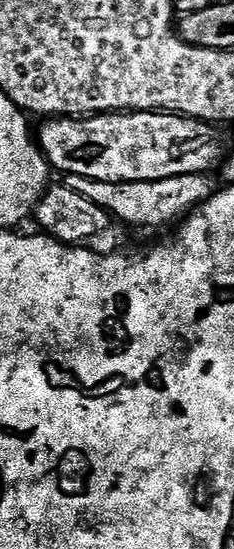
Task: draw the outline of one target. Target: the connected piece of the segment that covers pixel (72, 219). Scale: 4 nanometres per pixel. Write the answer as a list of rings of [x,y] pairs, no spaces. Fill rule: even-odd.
[[[51,183],[34,208],[33,219],[43,233],[49,234],[61,244],[88,246],[91,252],[98,252],[102,256],[113,256],[122,244],[123,229],[116,223],[115,217],[110,216],[94,200],[89,200],[82,192],[69,188],[66,184]]]

